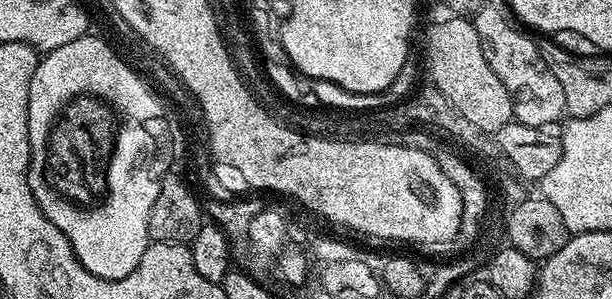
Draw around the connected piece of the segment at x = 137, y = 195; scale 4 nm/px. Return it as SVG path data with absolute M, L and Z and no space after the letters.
M95 34L78 38L74 42L66 42L66 46L58 46L58 50L43 53L36 65L36 73L32 75L30 84L30 102L28 103L28 137L32 147L32 161L28 163L28 185L34 198L40 203L42 214L54 222L62 234L70 242L78 262L90 274L103 280L121 280L126 278L142 262L142 254L148 249L148 219L150 210L154 210L154 202L158 199L158 190L164 177L169 175L168 143L172 140L172 132L168 129L168 116L164 113L164 104L148 89L147 79L139 71L137 73L110 45L99 40Z

